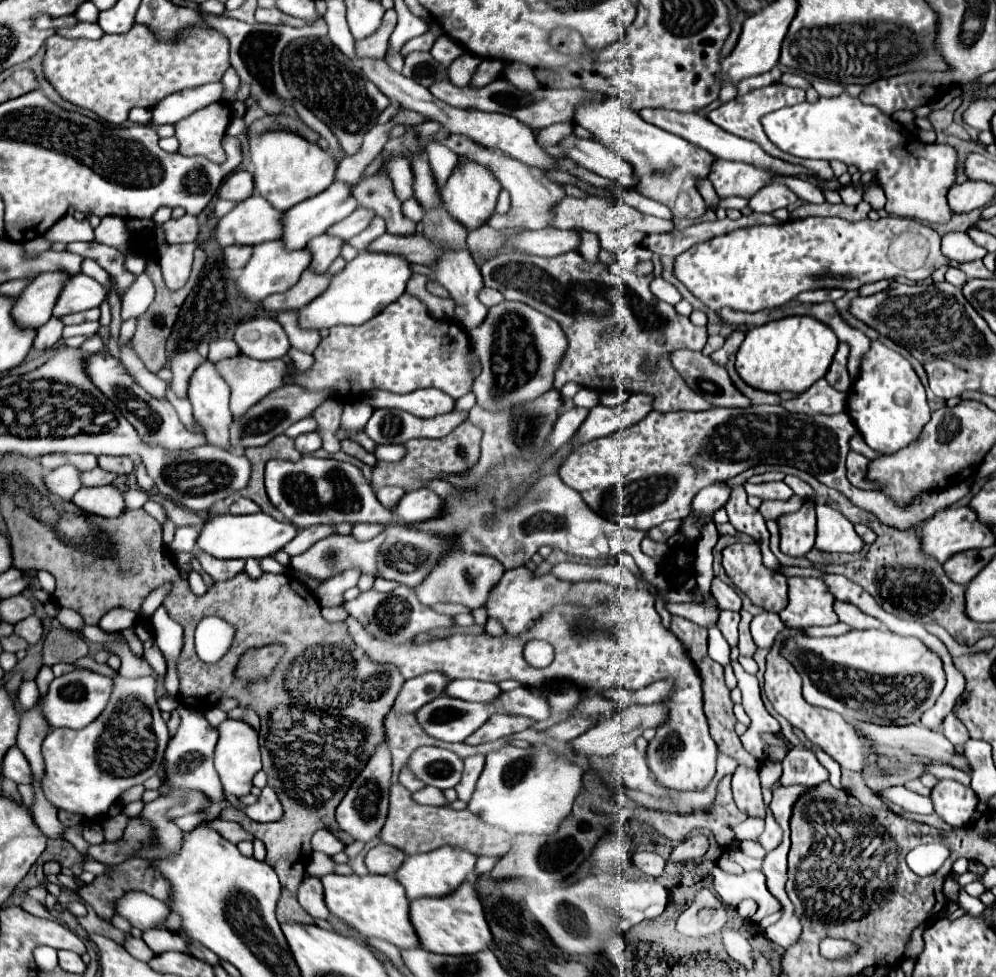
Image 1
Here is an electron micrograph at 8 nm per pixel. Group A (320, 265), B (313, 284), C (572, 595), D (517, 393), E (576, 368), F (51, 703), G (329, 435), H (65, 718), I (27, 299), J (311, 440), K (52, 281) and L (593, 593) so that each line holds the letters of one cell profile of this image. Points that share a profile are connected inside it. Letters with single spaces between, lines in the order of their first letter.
A
B
C L
D
E
F H
G
I K
J

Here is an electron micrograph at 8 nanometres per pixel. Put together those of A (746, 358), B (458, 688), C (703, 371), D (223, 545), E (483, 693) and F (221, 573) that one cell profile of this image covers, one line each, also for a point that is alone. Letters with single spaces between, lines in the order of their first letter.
A
B E
C
D
F

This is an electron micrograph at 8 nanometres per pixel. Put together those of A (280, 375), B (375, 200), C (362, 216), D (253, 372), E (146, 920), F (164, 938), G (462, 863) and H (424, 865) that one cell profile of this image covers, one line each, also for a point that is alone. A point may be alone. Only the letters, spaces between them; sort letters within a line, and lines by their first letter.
A D
B
C
E
F
G H

